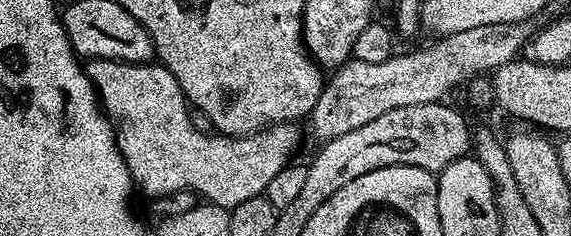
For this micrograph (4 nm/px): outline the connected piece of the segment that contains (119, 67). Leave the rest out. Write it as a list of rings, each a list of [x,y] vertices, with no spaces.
[[[94,58],[85,66],[85,75],[97,90],[101,109],[108,114],[117,132],[117,146],[121,149],[123,160],[133,177],[134,187],[150,194],[154,200],[160,200],[180,190],[191,190],[206,203],[231,212],[246,200],[262,197],[272,178],[294,161],[293,153],[301,142],[301,130],[297,127],[300,125],[296,121],[277,122],[263,130],[256,130],[253,134],[240,136],[199,132],[199,128],[191,124],[185,94],[179,88],[175,76],[171,76],[167,67],[160,64]]]

